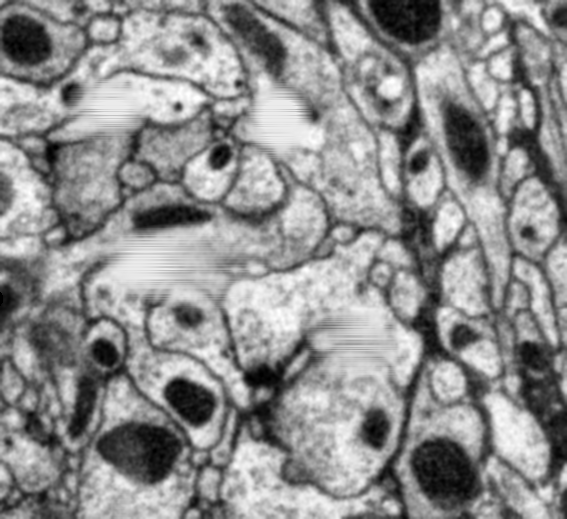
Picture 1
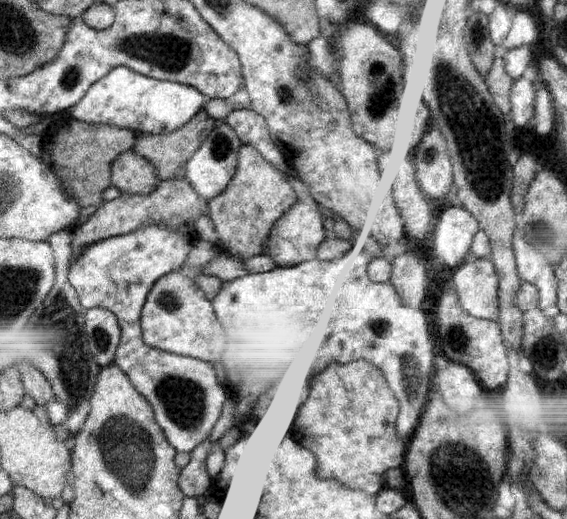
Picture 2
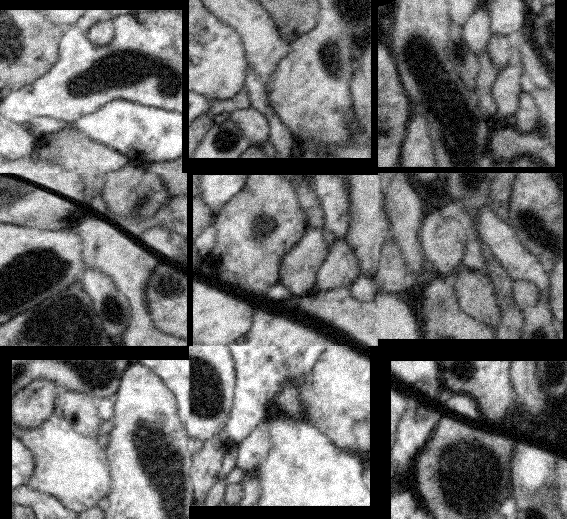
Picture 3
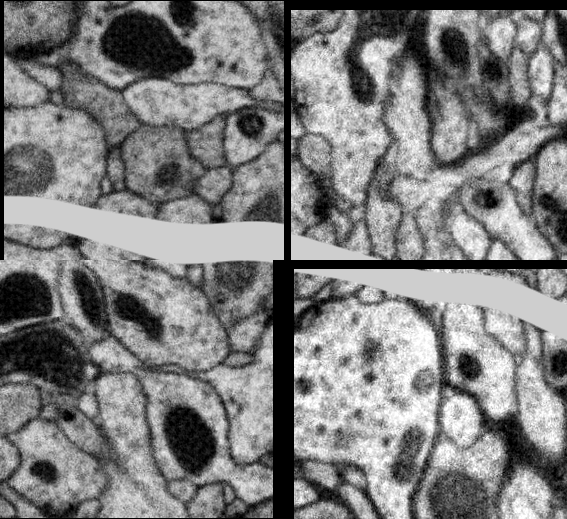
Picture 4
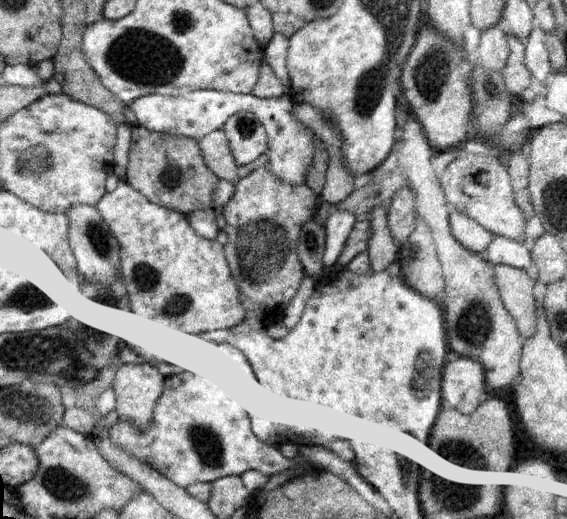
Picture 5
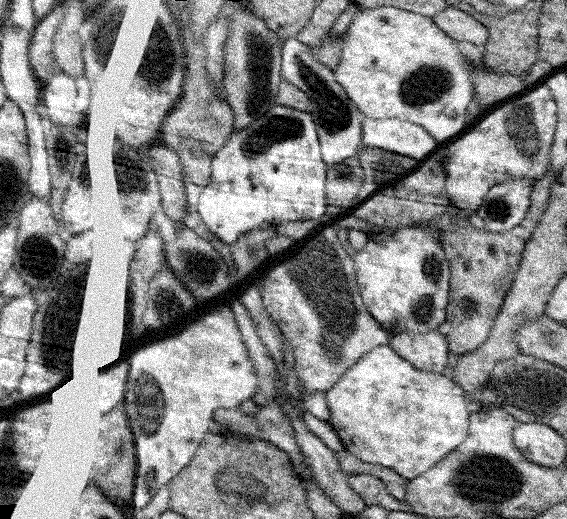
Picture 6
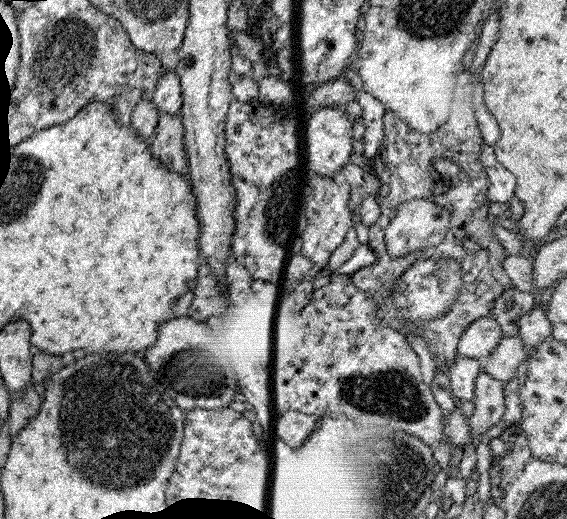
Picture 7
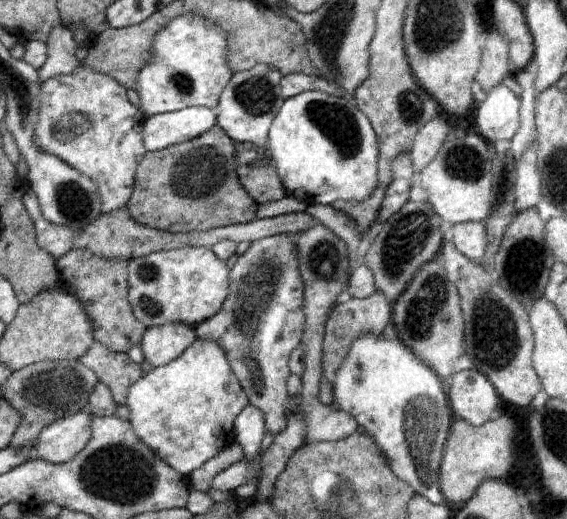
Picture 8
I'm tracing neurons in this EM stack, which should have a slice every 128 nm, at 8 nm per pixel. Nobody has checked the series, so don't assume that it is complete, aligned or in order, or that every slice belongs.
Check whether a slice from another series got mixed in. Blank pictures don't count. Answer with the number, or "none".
7

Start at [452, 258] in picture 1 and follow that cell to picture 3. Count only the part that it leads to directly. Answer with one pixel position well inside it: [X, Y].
[477, 294]

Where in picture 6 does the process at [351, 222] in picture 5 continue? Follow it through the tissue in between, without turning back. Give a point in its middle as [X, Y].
[277, 171]

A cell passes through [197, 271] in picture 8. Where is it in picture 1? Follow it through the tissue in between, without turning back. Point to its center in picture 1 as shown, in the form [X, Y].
[188, 320]

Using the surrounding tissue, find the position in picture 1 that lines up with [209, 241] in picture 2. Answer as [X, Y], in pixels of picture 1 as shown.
[219, 245]

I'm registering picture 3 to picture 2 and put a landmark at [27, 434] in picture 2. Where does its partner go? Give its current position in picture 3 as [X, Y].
[47, 443]

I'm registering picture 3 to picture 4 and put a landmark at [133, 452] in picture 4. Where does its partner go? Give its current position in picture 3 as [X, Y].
[164, 443]

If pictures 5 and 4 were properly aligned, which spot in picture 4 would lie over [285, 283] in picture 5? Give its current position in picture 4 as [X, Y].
[264, 314]

